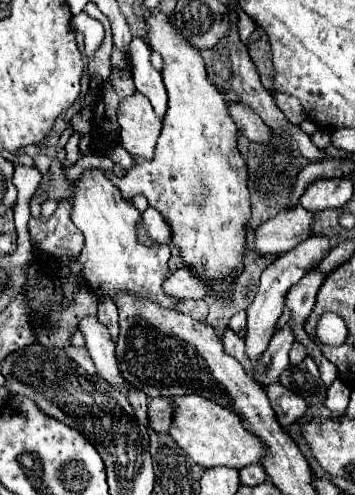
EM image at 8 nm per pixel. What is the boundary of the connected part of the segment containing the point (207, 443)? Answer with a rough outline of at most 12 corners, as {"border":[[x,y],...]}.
{"border":[[199,395],[173,399],[169,435],[201,467],[267,457],[237,413]]}

